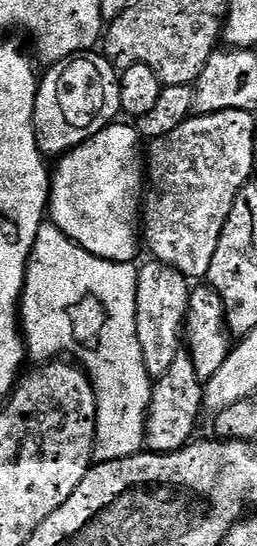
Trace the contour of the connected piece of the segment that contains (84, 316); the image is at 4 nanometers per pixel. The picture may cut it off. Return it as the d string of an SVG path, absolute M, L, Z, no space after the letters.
M47 220L40 226L35 249L31 252L31 263L27 266L21 318L25 323L30 345L32 342L41 353L48 354L48 359L66 356L87 371L97 400L95 462L128 458L140 453L145 446L147 409L151 403L153 379L143 359L141 340L137 334L138 280L139 266L135 262L110 262L98 258L78 246L69 236L65 236L54 222Z

